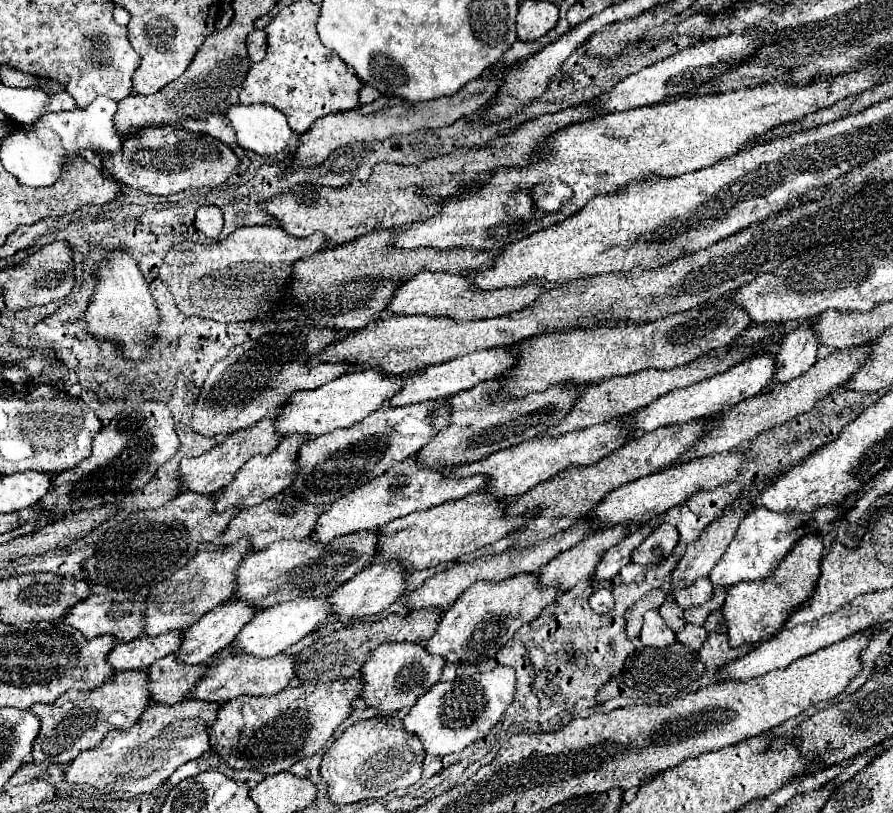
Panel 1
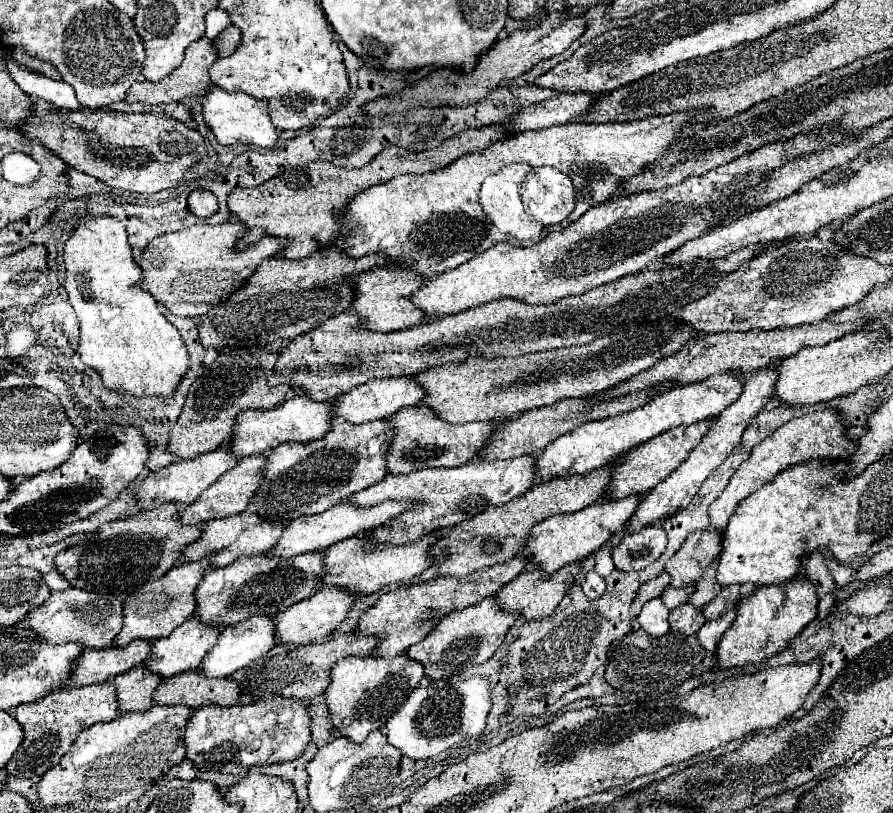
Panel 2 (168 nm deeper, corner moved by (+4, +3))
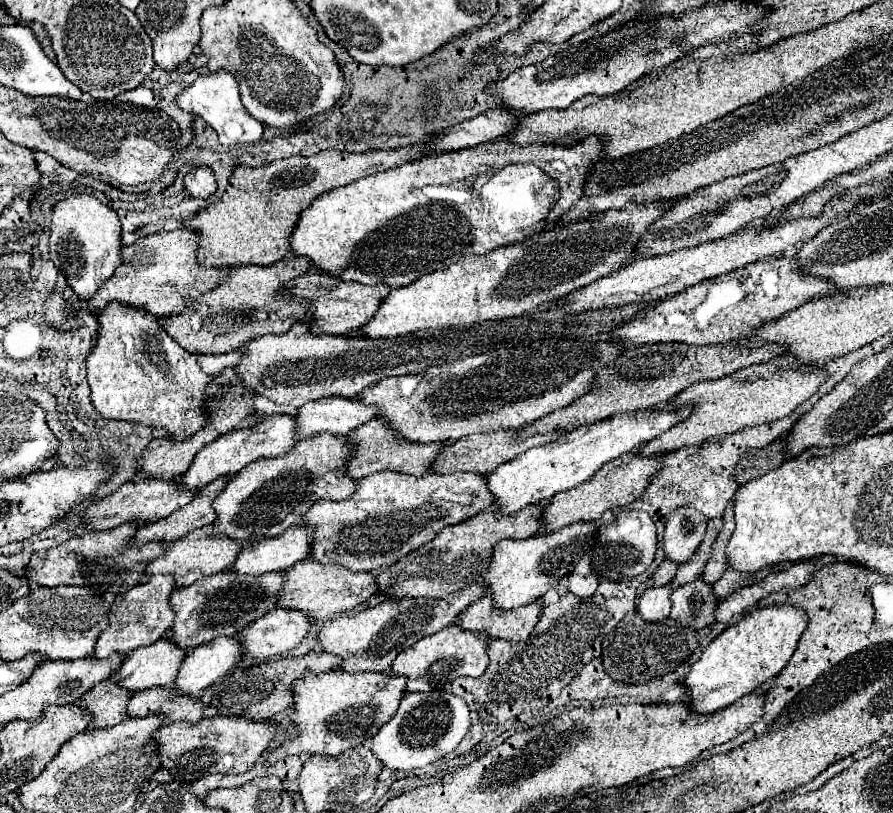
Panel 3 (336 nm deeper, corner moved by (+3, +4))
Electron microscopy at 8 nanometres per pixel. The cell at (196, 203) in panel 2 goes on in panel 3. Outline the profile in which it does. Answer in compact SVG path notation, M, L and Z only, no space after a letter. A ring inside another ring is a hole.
M197 167L197 169L191 169L185 179L185 189L197 197L197 199L207 199L215 189L217 189L217 183L215 183L215 175L211 171L211 167Z

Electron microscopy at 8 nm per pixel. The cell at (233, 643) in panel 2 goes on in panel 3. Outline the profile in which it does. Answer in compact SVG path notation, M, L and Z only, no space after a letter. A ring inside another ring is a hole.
M217 637L209 643L193 647L187 651L177 671L173 691L177 695L197 695L197 691L227 675L239 659L241 643L237 637Z

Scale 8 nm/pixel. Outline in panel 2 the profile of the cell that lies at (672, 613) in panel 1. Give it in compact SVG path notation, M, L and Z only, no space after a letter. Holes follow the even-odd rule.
M668 586L662 594L662 602L670 608L670 610L676 610L680 604L686 604L690 600L690 594L694 592L694 586L690 588L674 588L674 586Z

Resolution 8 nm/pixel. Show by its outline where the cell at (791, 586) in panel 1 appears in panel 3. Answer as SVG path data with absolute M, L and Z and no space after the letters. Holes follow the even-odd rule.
M775 605L753 609L741 621L725 629L703 651L697 663L681 681L687 695L687 705L693 713L713 713L729 707L743 695L769 683L791 659L801 633L805 631L807 615L803 609L791 605Z

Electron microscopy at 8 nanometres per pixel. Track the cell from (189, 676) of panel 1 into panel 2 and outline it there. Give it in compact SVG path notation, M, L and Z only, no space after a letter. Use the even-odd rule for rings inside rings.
M144 666L128 670L126 674L120 674L114 678L114 686L118 690L118 702L122 712L130 710L148 710L152 708L152 692L162 684L160 676L152 676L150 672L144 672Z

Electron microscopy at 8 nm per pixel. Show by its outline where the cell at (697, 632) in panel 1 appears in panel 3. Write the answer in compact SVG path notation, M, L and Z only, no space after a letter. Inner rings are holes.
M697 577L693 583L675 587L673 601L677 607L671 607L671 619L679 621L691 629L703 629L715 623L715 609L719 599L713 595L713 587L703 583L703 577Z

